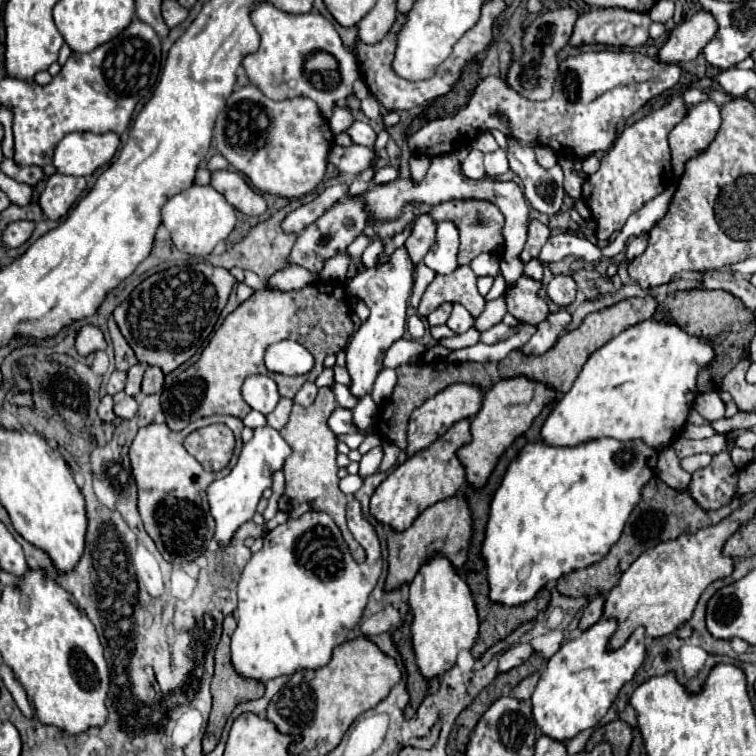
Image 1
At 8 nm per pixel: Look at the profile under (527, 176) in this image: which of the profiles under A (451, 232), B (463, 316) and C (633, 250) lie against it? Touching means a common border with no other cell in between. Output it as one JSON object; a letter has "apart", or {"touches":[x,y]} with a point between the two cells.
{"A":"apart","B":"apart","C":"apart"}

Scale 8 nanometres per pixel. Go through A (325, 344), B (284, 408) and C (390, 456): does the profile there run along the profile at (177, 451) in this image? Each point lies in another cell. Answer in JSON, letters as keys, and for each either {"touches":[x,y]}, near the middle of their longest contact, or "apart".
{"A":{"touches":[173,429]},"B":"apart","C":"apart"}

